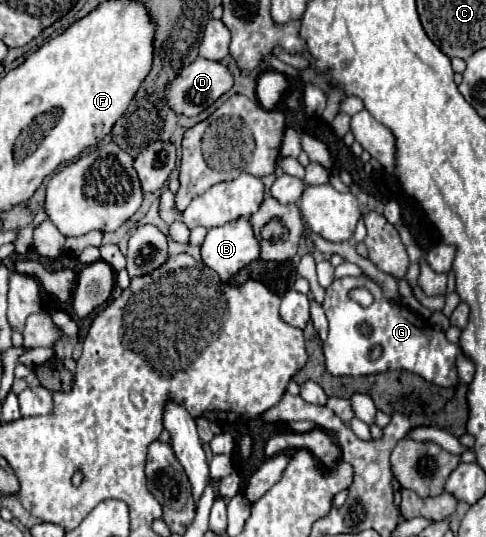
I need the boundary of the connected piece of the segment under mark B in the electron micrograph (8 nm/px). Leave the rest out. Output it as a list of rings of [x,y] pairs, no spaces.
[[[246,217],[210,229],[202,245],[204,265],[214,269],[222,281],[228,281],[234,273],[258,257],[260,243]]]

